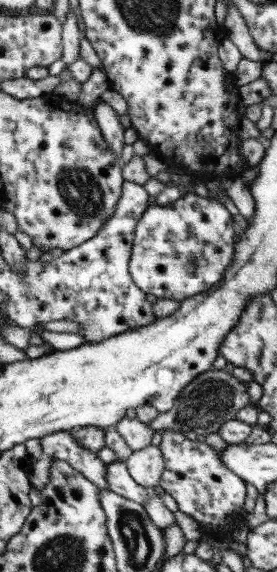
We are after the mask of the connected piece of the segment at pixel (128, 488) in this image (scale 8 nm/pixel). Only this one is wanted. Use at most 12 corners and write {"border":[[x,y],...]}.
{"border":[[125,461],[107,465],[109,492],[144,507],[151,490],[135,481]]}

